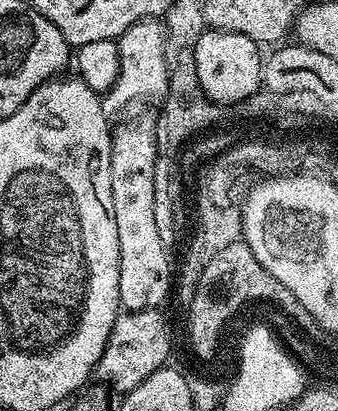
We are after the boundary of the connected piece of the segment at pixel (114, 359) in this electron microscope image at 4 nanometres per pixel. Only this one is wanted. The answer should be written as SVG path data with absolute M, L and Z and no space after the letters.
M146 308L143 312L123 311L112 326L112 334L108 338L106 349L96 369L97 379L107 380L102 382L111 389L114 387L118 394L125 394L140 386L140 382L144 382L148 374L161 368L159 360L166 355L163 325L168 321L162 314L161 311L152 308Z

